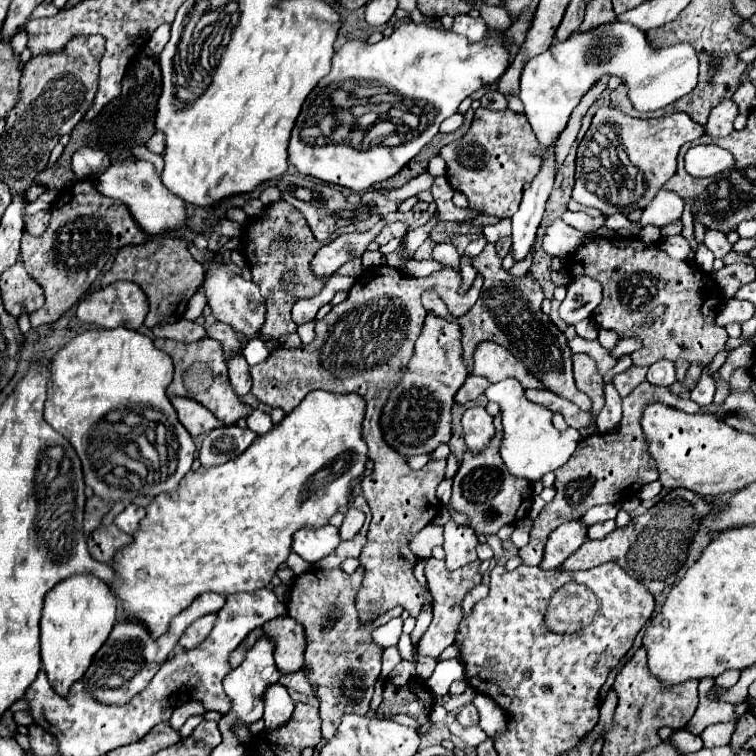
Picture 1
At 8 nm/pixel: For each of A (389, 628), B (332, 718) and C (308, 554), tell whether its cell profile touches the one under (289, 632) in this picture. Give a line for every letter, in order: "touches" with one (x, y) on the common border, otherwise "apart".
A: apart
B: touches (305, 635)
C: apart

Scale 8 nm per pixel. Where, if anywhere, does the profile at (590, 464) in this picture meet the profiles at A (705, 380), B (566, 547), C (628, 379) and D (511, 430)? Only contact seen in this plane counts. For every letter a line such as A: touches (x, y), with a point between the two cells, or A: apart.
A: touches (696, 402)
B: touches (551, 532)
C: touches (633, 388)
D: touches (570, 456)

